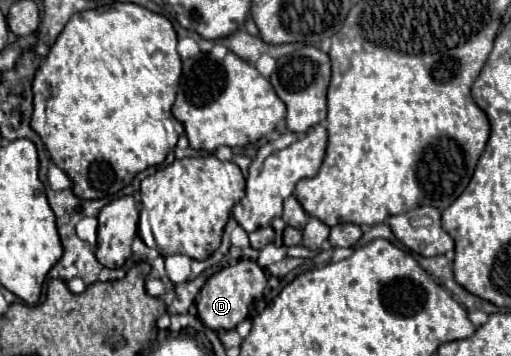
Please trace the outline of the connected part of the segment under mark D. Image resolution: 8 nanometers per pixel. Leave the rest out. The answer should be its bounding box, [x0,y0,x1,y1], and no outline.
[196,260,268,330]

